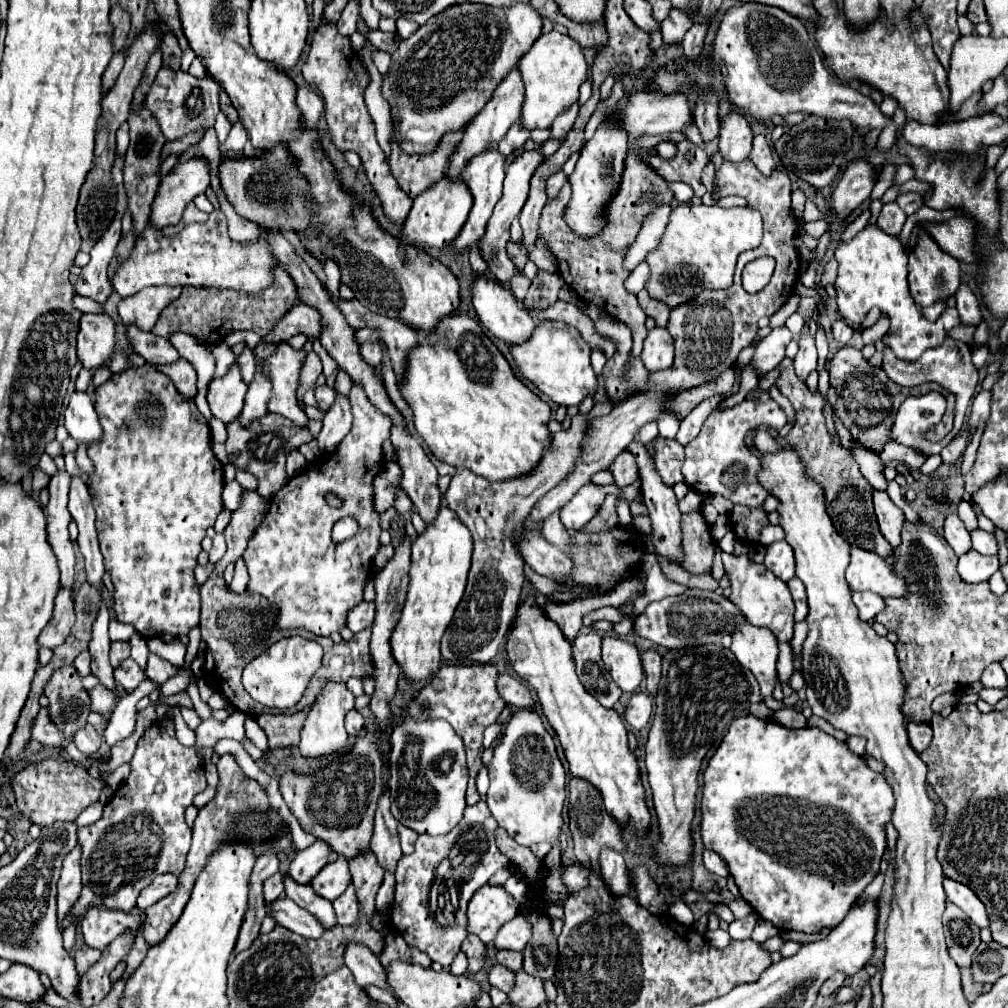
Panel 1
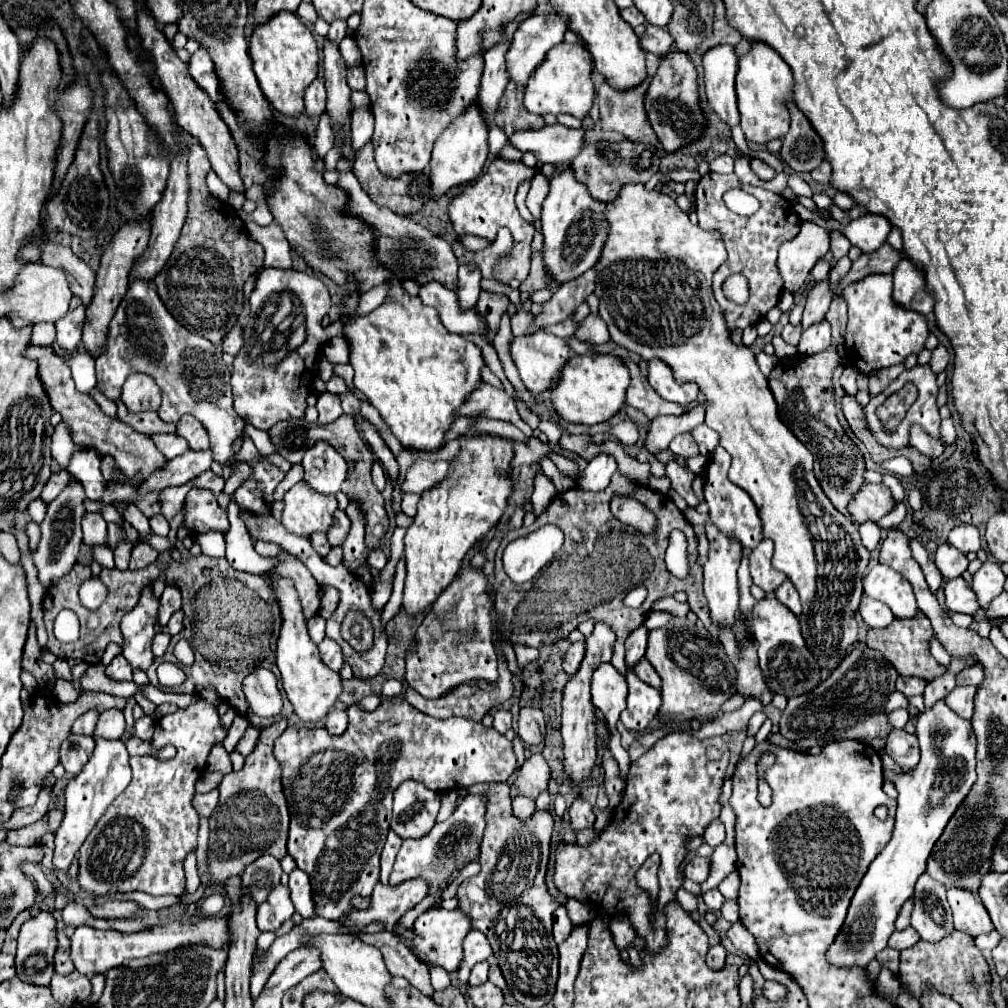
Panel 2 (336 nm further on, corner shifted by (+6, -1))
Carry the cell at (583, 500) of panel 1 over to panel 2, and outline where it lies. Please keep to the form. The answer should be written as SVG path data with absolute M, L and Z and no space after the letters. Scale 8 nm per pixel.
M598 454L588 462L588 466L586 466L582 478L576 482L576 486L584 492L598 494L608 486L616 468L618 468L616 460L610 454Z

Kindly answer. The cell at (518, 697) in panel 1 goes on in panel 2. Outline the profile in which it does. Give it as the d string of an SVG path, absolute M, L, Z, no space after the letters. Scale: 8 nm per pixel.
M522 706L518 714L518 736L524 740L524 744L538 746L544 740L544 734L546 734L546 724L542 710L532 706Z

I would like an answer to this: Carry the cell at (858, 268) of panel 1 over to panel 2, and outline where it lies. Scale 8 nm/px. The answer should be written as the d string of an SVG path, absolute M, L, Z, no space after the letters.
M870 274L842 290L848 304L848 328L844 334L846 356L860 372L870 374L880 368L902 364L908 354L918 354L928 338L928 324L922 314L902 310L892 298L890 274Z

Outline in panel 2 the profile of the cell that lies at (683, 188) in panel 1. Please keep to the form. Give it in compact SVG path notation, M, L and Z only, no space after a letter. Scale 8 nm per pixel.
M570 168L550 180L550 194L542 206L544 264L558 282L564 284L598 262L606 240L606 206L608 202L598 202L586 194L586 186L574 178Z

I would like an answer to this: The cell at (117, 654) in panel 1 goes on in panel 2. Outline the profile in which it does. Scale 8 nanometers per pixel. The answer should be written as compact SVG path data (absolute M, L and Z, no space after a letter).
M118 654L106 668L106 676L112 680L132 680L132 666L122 658L122 654Z

